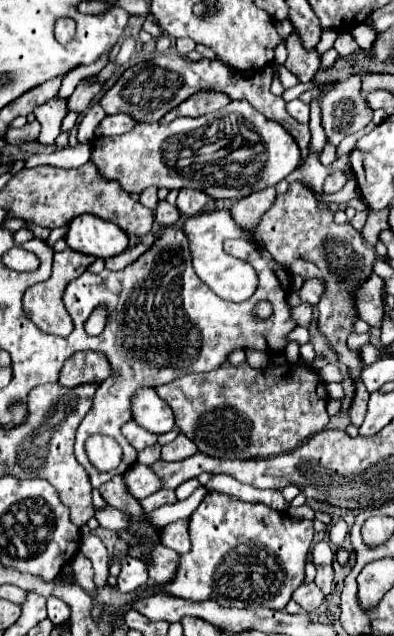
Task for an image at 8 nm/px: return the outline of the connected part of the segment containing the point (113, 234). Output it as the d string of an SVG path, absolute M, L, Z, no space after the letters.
M79 215L69 223L65 241L79 253L107 259L123 253L127 249L129 237L123 233L123 229L101 217Z

